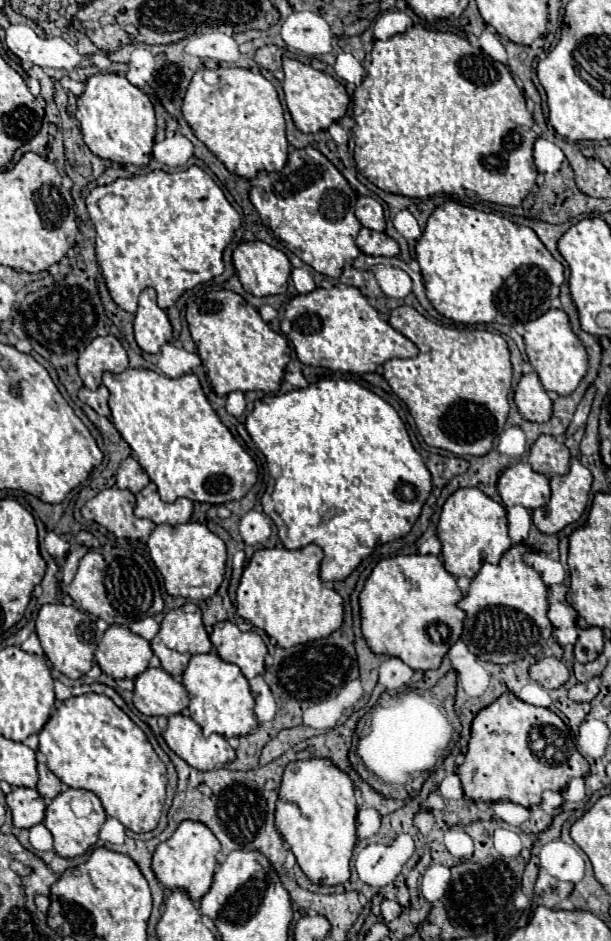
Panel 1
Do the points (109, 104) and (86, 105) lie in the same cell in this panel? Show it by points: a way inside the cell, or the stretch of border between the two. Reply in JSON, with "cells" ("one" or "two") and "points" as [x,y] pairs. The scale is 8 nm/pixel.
{"cells":"one","points":[[97,103]]}

